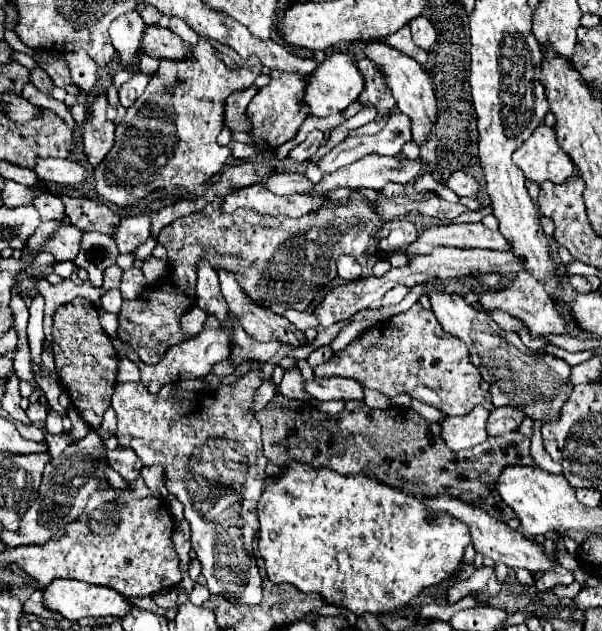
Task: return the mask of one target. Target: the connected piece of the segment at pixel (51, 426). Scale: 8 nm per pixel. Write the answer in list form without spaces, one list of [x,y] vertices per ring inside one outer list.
[[[42,392],[42,395],[39,398],[39,402],[41,403],[44,402],[45,405],[47,406],[47,411],[48,411],[45,421],[46,431],[53,435],[61,435],[62,431],[64,430],[62,425],[62,418],[58,414],[58,412],[55,411],[50,406],[48,406],[45,401],[46,398],[44,396],[44,393]]]

